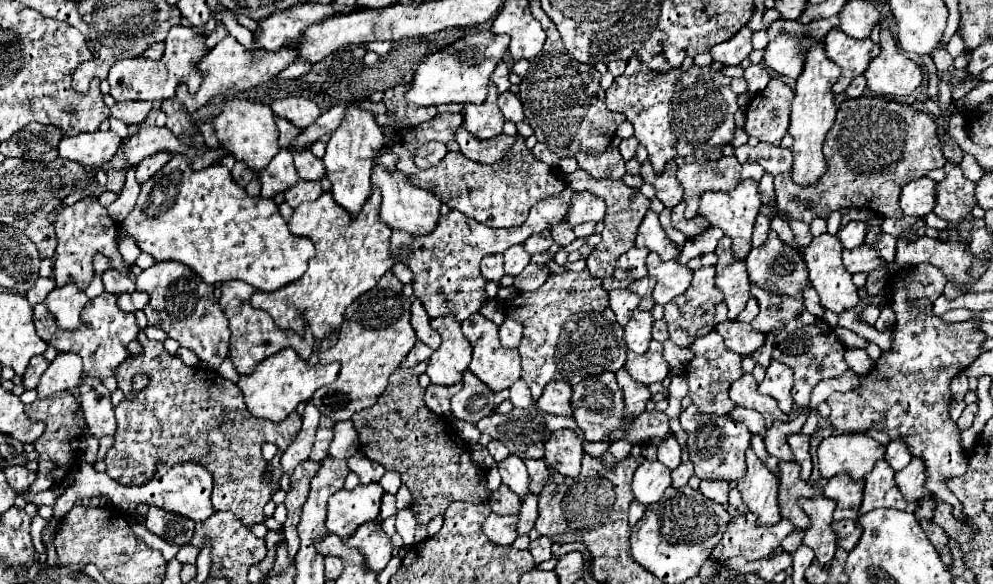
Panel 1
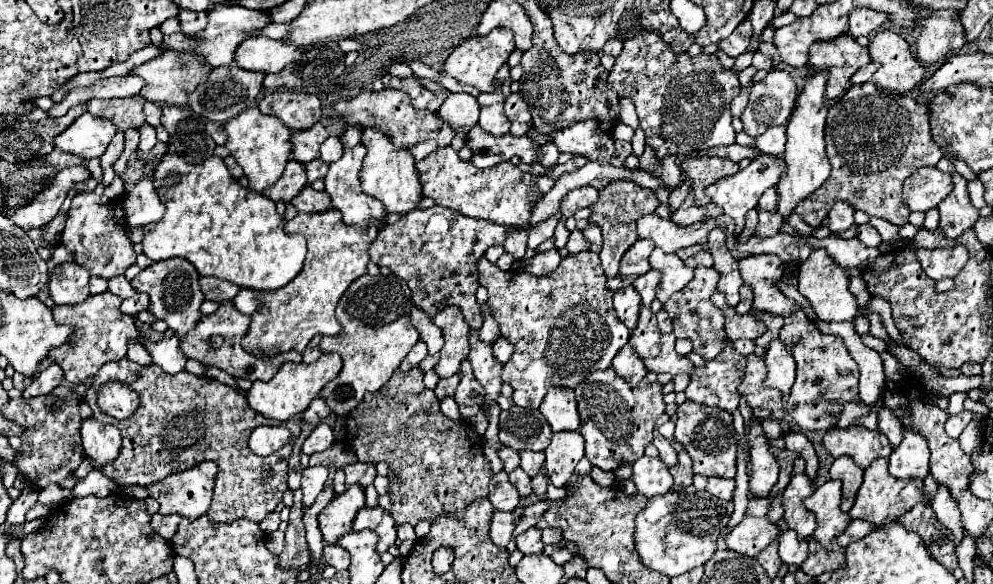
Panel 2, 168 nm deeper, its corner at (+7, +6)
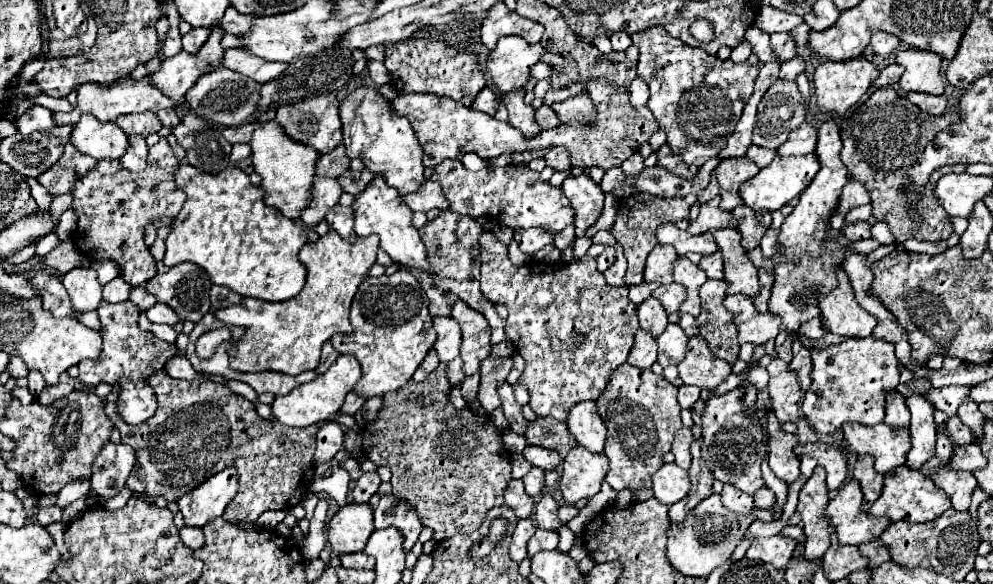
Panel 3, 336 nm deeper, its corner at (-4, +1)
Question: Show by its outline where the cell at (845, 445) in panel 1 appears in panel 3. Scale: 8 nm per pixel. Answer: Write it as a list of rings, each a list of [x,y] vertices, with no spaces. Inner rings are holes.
[[[855,422],[843,424],[843,436],[851,452],[869,454],[875,458],[875,470],[887,474],[889,470],[905,464],[911,446],[907,430],[893,430],[889,426],[863,426]]]

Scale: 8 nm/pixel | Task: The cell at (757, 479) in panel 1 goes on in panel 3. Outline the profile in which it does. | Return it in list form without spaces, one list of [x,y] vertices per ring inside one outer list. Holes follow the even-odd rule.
[[[773,412],[767,414],[767,420],[769,420],[769,426],[767,426],[769,430],[769,456],[767,456],[769,468],[773,470],[777,478],[791,484],[799,478],[799,456],[795,454],[797,438],[781,430],[781,424]]]

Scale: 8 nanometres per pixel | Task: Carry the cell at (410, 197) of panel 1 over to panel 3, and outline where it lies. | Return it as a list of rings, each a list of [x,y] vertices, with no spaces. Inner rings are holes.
[[[357,88],[341,104],[341,124],[343,124],[343,144],[349,158],[361,158],[361,162],[375,174],[381,174],[387,186],[399,190],[403,200],[413,190],[425,182],[423,176],[423,148],[403,116],[395,116],[389,110],[389,102],[373,88]]]

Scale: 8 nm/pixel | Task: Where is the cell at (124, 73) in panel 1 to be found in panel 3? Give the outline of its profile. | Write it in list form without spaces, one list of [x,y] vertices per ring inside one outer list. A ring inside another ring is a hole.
[[[33,106],[33,108],[29,108],[21,118],[19,118],[19,122],[15,124],[17,126],[17,130],[21,132],[21,134],[31,134],[31,132],[35,132],[35,130],[49,130],[49,128],[53,128],[55,126],[55,114],[53,114],[53,110],[49,110],[49,108],[43,108],[43,106]]]

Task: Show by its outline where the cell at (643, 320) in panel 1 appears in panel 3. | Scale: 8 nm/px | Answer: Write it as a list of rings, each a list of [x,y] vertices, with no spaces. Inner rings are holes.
[[[667,324],[665,332],[657,338],[659,344],[659,356],[657,362],[665,368],[669,364],[679,364],[685,358],[685,346],[687,346],[687,336],[681,330],[679,324]]]

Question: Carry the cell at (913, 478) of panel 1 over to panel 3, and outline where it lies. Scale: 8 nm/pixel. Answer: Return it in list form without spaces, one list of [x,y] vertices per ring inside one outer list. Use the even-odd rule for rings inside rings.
[[[909,396],[907,406],[911,410],[911,450],[907,454],[905,466],[911,470],[921,470],[935,454],[935,440],[937,430],[933,422],[933,404],[927,402],[923,396]]]

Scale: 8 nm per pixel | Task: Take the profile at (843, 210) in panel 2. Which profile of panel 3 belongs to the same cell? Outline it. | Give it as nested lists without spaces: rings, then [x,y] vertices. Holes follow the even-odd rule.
[[[849,180],[843,186],[843,194],[841,194],[837,212],[845,216],[849,210],[853,210],[857,206],[865,206],[865,204],[869,204],[869,192],[863,188],[863,184],[859,184],[855,180]]]

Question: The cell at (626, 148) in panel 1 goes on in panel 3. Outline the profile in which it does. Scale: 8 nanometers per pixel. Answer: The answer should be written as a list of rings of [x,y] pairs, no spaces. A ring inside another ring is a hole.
[[[635,152],[631,158],[627,158],[621,166],[619,166],[627,176],[631,174],[637,174],[641,168],[643,168],[643,156],[639,152]]]

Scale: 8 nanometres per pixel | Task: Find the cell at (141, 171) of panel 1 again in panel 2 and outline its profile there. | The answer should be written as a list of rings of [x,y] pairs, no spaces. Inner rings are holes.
[[[148,177],[136,183],[136,189],[128,193],[128,197],[124,199],[124,215],[130,227],[142,227],[148,225],[150,221],[160,221],[164,209],[166,207],[158,199],[158,193],[154,193],[152,179]]]

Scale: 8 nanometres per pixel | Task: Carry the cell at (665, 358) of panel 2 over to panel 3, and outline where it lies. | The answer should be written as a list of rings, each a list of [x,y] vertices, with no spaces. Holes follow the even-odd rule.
[[[701,336],[689,338],[685,360],[677,366],[677,370],[683,384],[693,384],[699,388],[715,388],[731,374],[731,366],[715,358]]]

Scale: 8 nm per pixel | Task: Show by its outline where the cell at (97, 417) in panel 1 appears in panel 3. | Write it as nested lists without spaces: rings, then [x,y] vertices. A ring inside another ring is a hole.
[[[107,442],[103,450],[97,454],[93,462],[91,474],[91,488],[99,496],[113,496],[117,494],[135,466],[135,450],[131,446],[119,442]]]

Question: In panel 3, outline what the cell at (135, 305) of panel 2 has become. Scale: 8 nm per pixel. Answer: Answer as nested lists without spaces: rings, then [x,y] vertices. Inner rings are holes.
[[[159,302],[155,306],[151,306],[151,308],[147,308],[145,316],[151,322],[157,322],[157,324],[169,324],[169,326],[173,326],[175,322],[179,322],[177,314],[167,304],[159,304]]]

